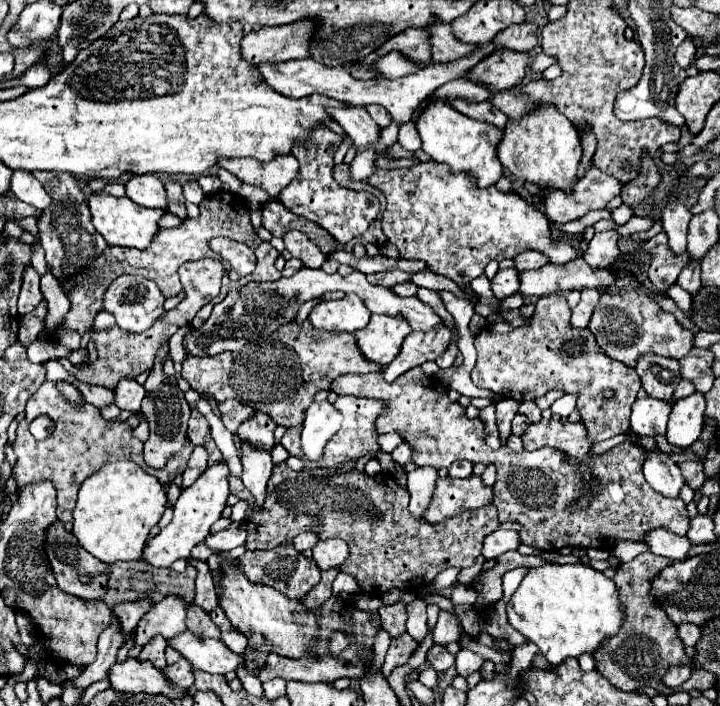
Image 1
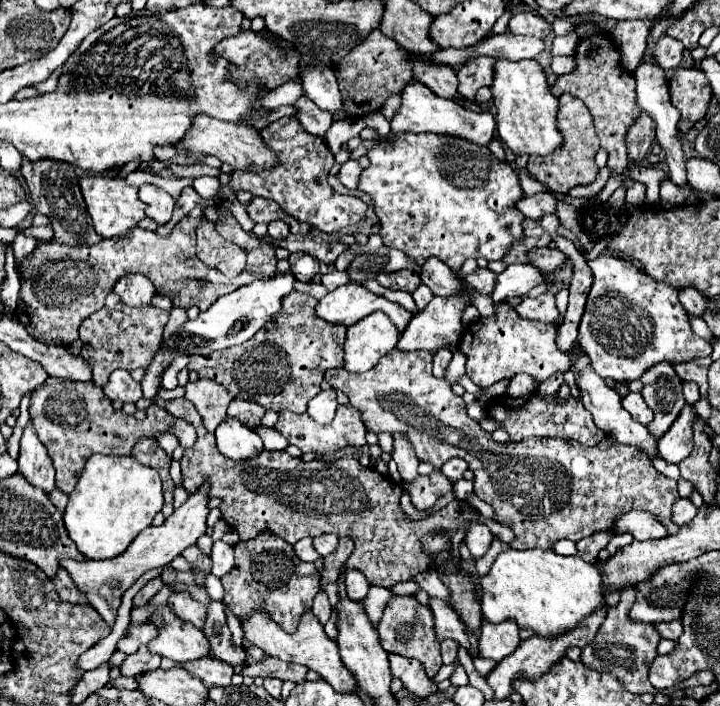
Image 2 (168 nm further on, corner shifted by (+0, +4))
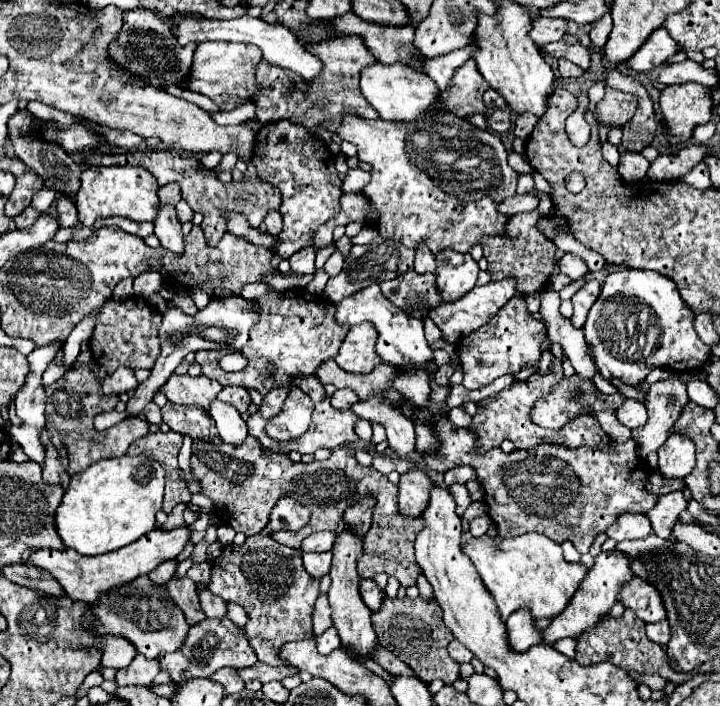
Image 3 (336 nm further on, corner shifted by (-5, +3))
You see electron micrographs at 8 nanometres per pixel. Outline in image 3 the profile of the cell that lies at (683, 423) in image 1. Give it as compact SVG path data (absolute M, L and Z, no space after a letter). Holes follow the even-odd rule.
M672 434L658 448L658 472L666 480L684 480L694 468L694 442L688 436Z

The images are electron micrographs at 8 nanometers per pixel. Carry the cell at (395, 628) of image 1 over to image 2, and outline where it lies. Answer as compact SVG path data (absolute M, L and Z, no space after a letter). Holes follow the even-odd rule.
M395 595L387 603L385 615L379 623L379 637L381 637L381 645L387 653L397 653L397 655L419 659L429 677L435 677L439 667L443 665L441 653L439 653L439 643L435 641L435 635L433 635L433 613L429 607L421 605L415 597Z

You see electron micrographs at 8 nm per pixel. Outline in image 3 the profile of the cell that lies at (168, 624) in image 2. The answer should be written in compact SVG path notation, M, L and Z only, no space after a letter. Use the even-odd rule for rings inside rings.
M140 576L124 586L108 590L98 600L90 602L86 616L82 616L82 624L98 636L114 634L130 640L138 654L146 658L158 658L160 654L178 650L190 628L182 610L170 598L166 586L154 584L148 576Z

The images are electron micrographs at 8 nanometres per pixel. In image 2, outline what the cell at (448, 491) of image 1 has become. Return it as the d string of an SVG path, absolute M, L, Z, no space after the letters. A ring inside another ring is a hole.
M433 471L427 477L419 477L415 483L405 483L411 493L411 501L419 511L431 509L443 495L453 489L453 481L445 479L439 471Z

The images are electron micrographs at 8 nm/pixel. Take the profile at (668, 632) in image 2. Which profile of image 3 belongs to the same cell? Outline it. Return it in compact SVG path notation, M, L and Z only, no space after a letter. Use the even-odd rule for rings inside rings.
M660 620L660 622L654 622L654 624L646 624L646 636L648 636L648 640L652 640L656 644L666 646L668 640L670 640L668 620Z

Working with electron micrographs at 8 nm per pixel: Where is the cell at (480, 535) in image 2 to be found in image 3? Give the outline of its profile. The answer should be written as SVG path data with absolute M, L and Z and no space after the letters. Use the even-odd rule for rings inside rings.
M478 516L478 518L470 520L470 534L472 536L482 536L482 534L486 534L488 528L490 528L490 518L488 516Z

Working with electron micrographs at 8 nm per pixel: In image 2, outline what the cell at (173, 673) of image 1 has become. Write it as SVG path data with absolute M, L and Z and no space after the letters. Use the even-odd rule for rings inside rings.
M213 657L193 659L189 663L181 663L181 667L185 671L189 671L191 675L195 675L197 679L201 679L207 687L211 687L211 685L219 685L219 687L231 685L233 667L227 665L227 663L221 663L221 661L213 659Z

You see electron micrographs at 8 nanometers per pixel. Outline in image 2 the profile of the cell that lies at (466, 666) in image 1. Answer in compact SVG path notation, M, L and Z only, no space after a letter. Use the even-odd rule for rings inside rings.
M511 619L497 623L497 625L483 623L481 635L477 641L477 655L493 659L499 663L509 653L515 651L519 641L521 641L519 639L519 627Z

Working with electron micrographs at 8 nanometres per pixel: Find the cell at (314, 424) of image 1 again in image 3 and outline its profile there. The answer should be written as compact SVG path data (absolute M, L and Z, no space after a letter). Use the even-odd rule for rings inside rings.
M336 390L330 400L334 408L350 408L352 404L360 402L360 398L352 390Z

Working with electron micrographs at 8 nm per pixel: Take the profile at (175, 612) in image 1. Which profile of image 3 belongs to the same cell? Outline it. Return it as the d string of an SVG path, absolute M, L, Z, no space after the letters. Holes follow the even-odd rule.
M102 636L98 648L102 650L100 664L108 666L108 668L116 668L116 670L126 668L138 654L134 650L134 646L120 636Z

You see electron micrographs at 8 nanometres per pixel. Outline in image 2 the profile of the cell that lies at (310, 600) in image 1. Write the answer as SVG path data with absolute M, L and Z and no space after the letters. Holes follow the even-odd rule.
M339 539L339 549L335 553L331 553L329 557L325 557L325 567L321 571L321 585L329 583L329 581L337 581L341 575L341 567L345 565L347 557L353 551L353 541L349 539Z

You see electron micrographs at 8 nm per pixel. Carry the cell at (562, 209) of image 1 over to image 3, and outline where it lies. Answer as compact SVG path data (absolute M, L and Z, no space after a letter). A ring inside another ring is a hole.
M514 194L514 196L506 198L500 204L498 212L502 212L504 216L510 218L510 216L514 216L518 212L532 212L532 210L536 210L536 206L538 206L538 198L536 196L530 196L530 194Z

